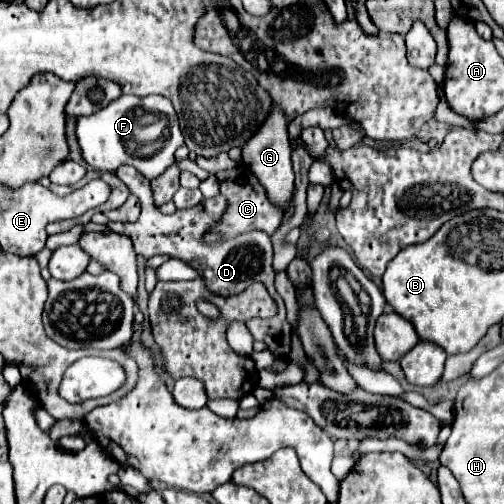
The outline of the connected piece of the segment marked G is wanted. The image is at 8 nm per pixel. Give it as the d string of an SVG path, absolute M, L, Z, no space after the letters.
M273 102L273 112L263 120L261 128L245 142L243 146L243 164L259 178L259 182L265 186L269 200L277 204L279 208L287 208L293 192L293 168L291 168L291 146L289 146L289 134L287 134L287 120L281 108Z

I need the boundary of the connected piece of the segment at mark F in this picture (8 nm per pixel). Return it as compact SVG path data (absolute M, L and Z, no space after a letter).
M123 94L101 112L81 116L77 120L77 138L91 168L115 172L121 164L131 164L149 180L161 176L175 162L175 150L183 146L177 114L163 96Z

